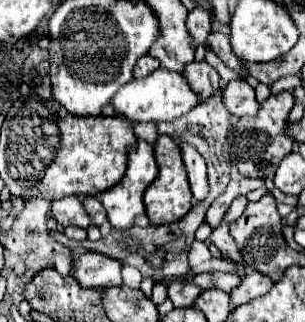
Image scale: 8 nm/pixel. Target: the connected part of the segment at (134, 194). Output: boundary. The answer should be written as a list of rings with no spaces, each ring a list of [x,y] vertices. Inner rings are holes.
[[[137,141],[137,147],[129,151],[129,163],[127,163],[127,171],[125,171],[123,179],[115,187],[111,187],[111,189],[107,189],[99,195],[99,201],[103,203],[103,207],[107,211],[109,223],[117,231],[129,231],[135,223],[135,217],[145,213],[143,193],[153,183],[155,177],[157,177],[157,163],[155,163],[155,157],[153,157],[153,147],[147,145],[145,141]]]

